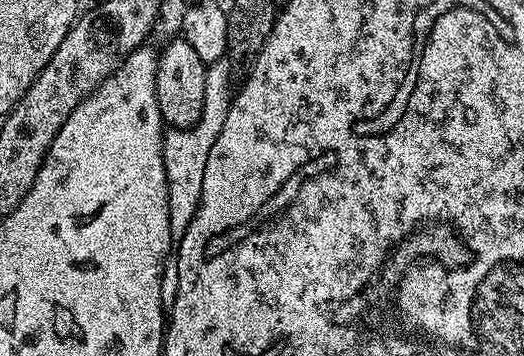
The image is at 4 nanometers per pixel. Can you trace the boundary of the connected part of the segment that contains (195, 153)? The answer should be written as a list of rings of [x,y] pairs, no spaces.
[[[230,60],[210,62],[205,75],[205,99],[201,119],[192,129],[168,128],[163,134],[163,162],[169,199],[169,235],[172,242],[178,243],[185,231],[189,231],[189,223],[193,221],[193,215],[199,206],[205,183],[205,163],[209,163],[209,151],[213,151],[213,143],[217,143],[221,127],[225,127],[225,115],[229,115],[233,96],[231,72],[233,66]]]

